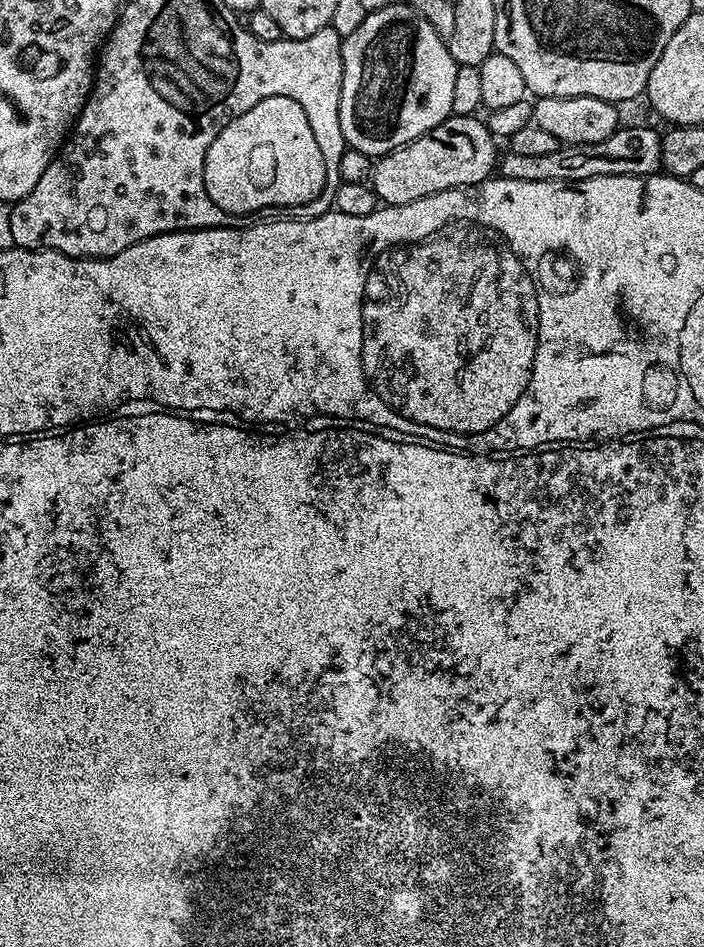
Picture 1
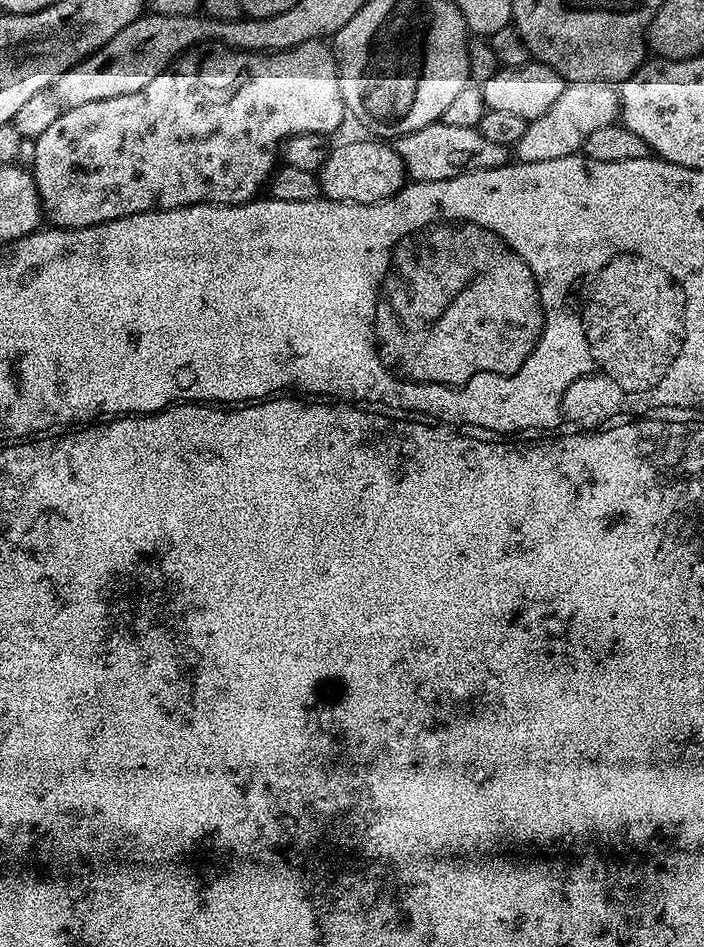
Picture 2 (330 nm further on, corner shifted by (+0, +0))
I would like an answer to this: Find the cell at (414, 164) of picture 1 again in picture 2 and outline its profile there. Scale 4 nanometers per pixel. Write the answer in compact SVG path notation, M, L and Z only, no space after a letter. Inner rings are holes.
M380 138L352 140L329 151L326 162L320 168L318 179L321 193L330 200L346 200L353 204L373 204L390 200L404 189L406 173L404 163L395 147Z

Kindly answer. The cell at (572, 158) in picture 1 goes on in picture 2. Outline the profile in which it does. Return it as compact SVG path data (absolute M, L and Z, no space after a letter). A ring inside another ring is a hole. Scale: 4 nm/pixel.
M443 122L422 126L422 130L396 137L394 147L402 158L405 173L413 181L438 182L474 170L497 168L510 160L510 150L506 146L498 146L495 142L482 138L479 128L446 126Z

